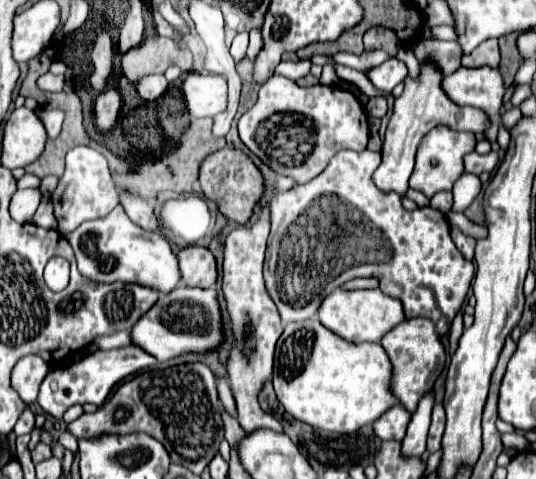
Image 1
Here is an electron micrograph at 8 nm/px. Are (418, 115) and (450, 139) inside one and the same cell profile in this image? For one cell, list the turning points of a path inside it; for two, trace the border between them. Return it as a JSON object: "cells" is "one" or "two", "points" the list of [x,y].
{"cells":"two","points":[[409,187],[409,179],[415,168],[417,149],[424,136],[429,134],[430,130],[434,129],[434,126],[446,125],[454,130],[475,133]]}

